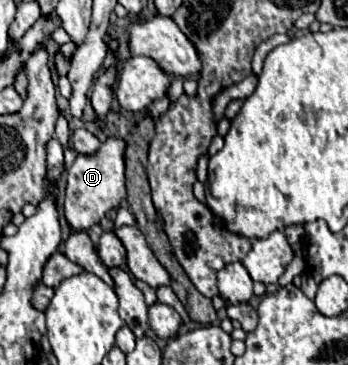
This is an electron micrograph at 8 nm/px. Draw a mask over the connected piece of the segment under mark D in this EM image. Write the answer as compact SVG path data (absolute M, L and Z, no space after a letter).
M108 137L92 155L78 155L68 169L68 187L64 215L74 231L86 231L96 225L110 209L118 207L126 197L124 187L124 149L126 143L118 137Z

